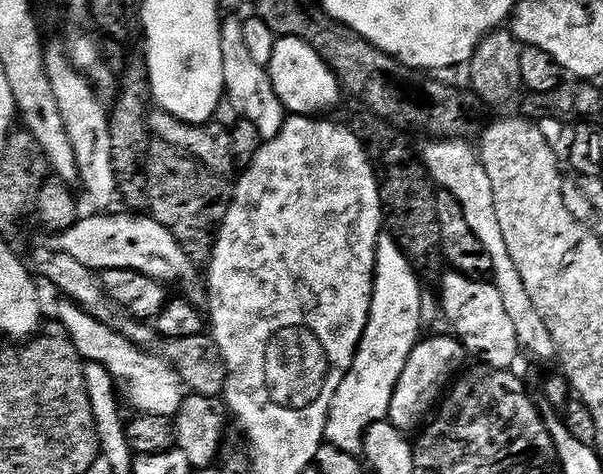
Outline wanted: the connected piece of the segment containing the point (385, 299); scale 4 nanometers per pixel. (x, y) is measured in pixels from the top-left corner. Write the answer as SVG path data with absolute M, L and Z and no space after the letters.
M388 233L381 234L377 242L377 271L373 275L369 324L359 341L355 361L331 401L327 417L327 442L347 453L360 456L367 428L389 418L391 399L399 385L399 377L403 377L403 365L407 365L407 357L411 357L423 335L420 315L423 287L420 281L418 272L401 252L396 239Z

